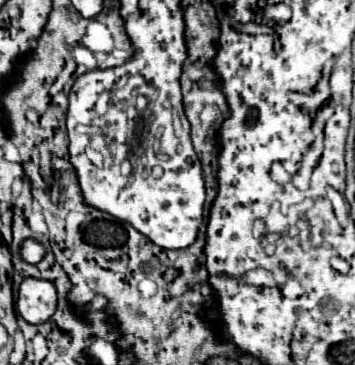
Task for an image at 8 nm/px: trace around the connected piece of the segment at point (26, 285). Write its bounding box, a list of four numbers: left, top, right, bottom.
[17,278,57,324]

